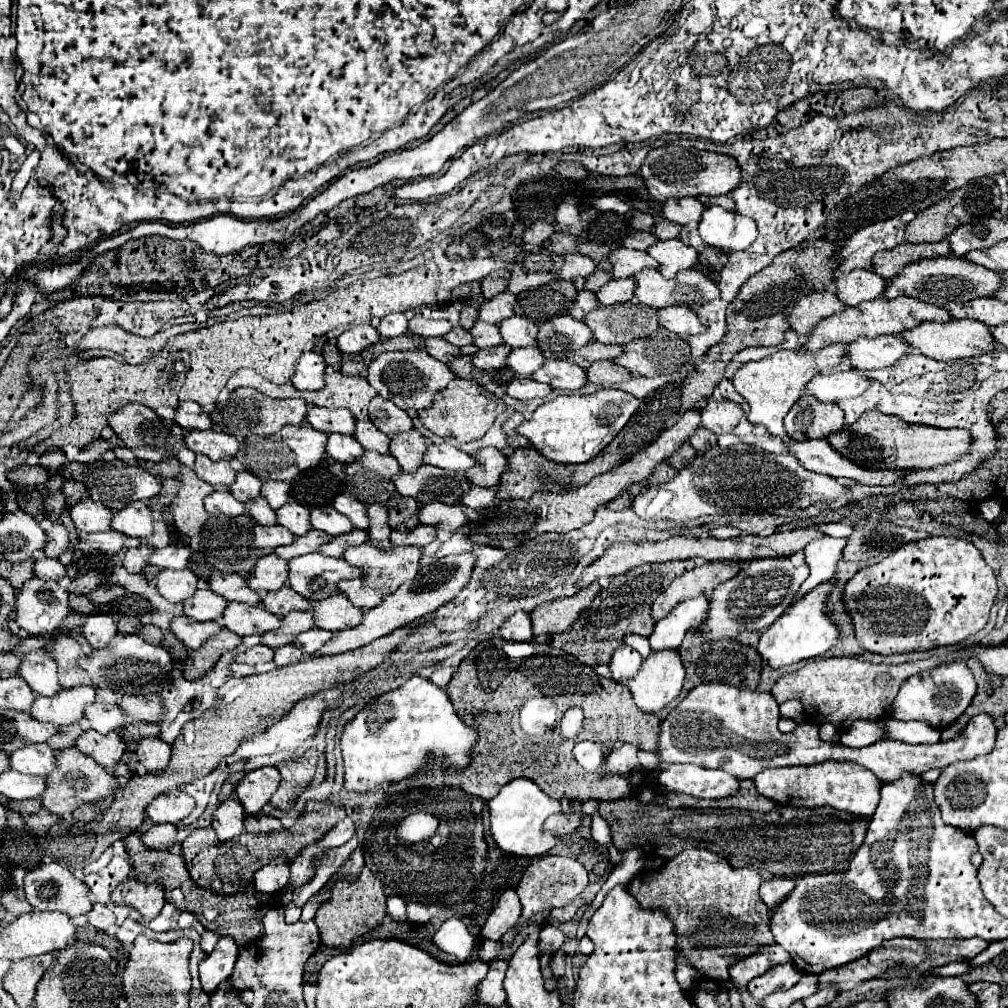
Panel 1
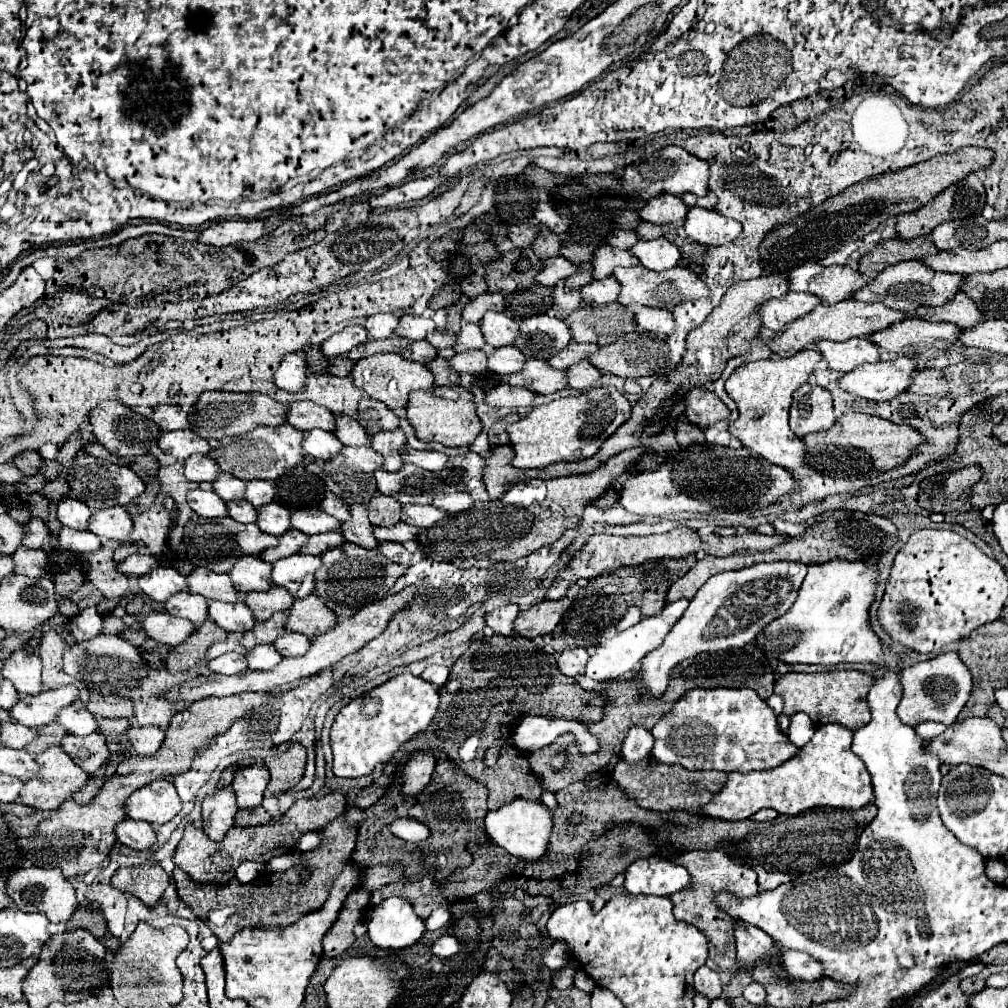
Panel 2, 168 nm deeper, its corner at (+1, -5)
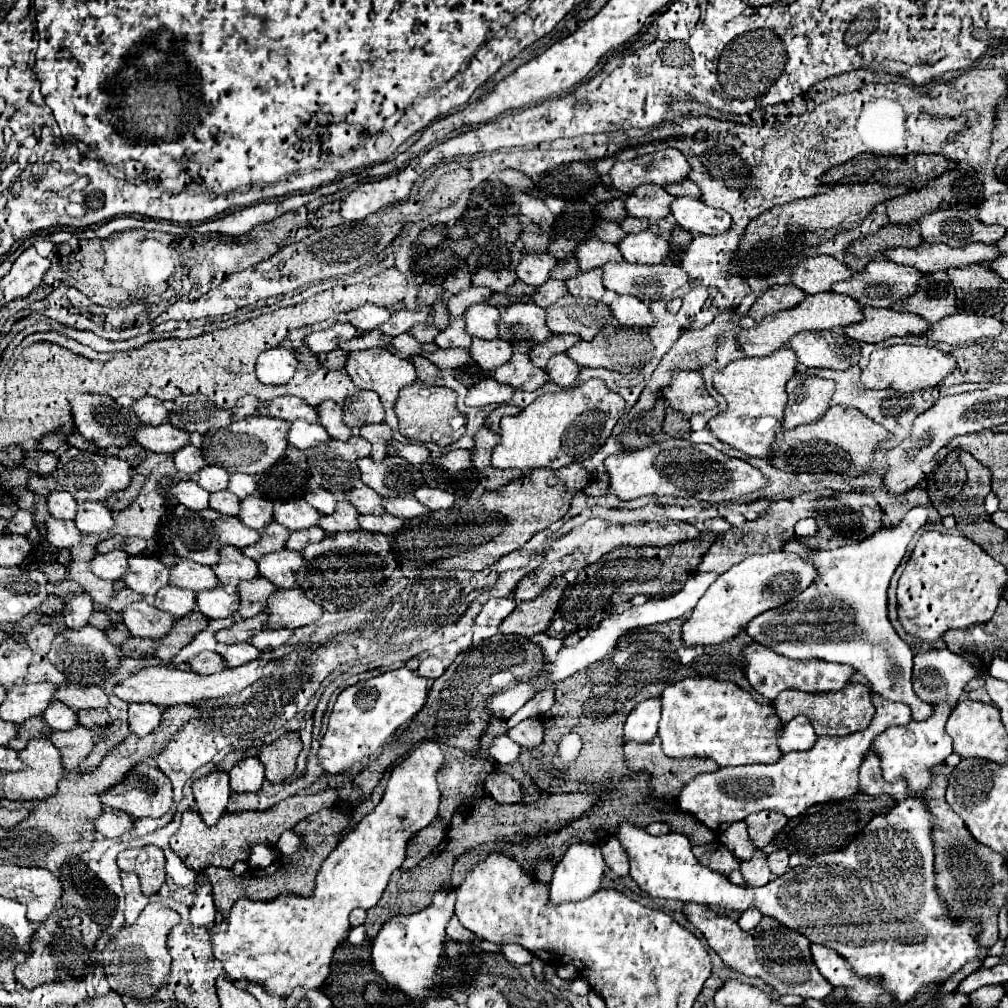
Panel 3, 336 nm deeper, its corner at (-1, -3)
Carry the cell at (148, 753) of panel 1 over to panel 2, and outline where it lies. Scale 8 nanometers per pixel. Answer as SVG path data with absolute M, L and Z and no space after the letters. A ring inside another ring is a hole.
M131 722L127 736L133 746L131 750L135 754L147 756L147 754L155 754L155 750L159 750L159 746L163 744L163 738L165 738L165 730L161 730L159 726L141 726L137 722Z

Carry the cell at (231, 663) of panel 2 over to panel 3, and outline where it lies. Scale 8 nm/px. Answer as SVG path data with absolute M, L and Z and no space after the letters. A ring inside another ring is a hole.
M201 652L193 660L189 660L189 664L191 664L191 670L197 674L217 674L229 668L223 656L217 652Z

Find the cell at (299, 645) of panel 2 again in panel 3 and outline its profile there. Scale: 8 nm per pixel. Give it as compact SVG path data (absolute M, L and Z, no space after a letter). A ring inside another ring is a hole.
M267 628L265 632L259 632L259 636L253 636L253 644L261 648L261 652L273 652L279 646L283 646L291 638L293 630L271 630Z

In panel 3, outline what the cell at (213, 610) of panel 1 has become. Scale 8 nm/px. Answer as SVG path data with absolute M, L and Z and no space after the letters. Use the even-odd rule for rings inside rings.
M169 584L169 588L163 588L161 592L157 592L153 604L159 610L173 612L177 618L181 618L181 616L195 610L197 596L195 596L193 590L183 590L183 588L177 588L177 586Z

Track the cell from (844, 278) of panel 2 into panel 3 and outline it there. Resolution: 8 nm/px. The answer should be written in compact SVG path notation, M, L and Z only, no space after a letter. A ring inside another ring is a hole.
M817 256L803 260L795 268L793 282L805 294L821 294L821 292L829 292L833 284L849 280L849 276L851 272L841 260L833 256Z

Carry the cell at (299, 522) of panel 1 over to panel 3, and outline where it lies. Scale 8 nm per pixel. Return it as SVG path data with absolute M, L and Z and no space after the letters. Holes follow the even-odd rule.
M253 494L241 500L241 516L237 518L241 518L249 528L255 528L255 530L267 528L273 522L273 502L267 498L261 498L259 494Z

